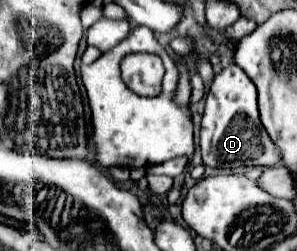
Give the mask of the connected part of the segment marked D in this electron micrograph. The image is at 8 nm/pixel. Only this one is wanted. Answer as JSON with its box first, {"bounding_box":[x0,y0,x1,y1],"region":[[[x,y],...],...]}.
{"bounding_box":[200,63,280,169],"region":[[[236,63],[224,67],[212,81],[210,93],[206,97],[206,109],[202,115],[200,149],[206,167],[240,169],[250,165],[272,167],[280,163],[280,153],[272,145],[266,129],[258,119],[256,87]]]}

